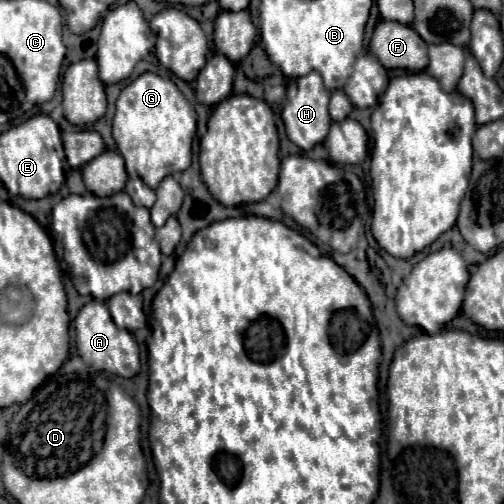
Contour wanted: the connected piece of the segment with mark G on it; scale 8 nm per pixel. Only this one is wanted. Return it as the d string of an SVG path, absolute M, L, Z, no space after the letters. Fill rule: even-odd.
M146 72L120 92L112 120L112 134L126 160L126 170L130 172L132 166L150 188L156 188L164 176L184 172L190 166L196 112L170 78Z

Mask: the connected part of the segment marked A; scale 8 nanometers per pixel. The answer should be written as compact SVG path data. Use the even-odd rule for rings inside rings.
M92 300L86 306L82 306L74 320L74 328L76 328L76 350L88 366L92 366L94 370L122 376L122 378L132 378L138 374L140 370L138 344L128 330L120 330L112 322L110 312L104 302Z

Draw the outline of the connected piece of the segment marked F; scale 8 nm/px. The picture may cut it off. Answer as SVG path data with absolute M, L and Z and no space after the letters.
M378 22L370 40L370 52L380 60L384 68L406 68L406 70L424 70L428 66L428 46L420 36L416 36L416 30L404 24L396 22Z

